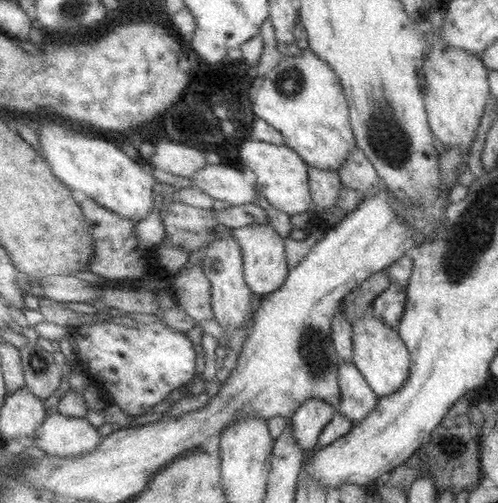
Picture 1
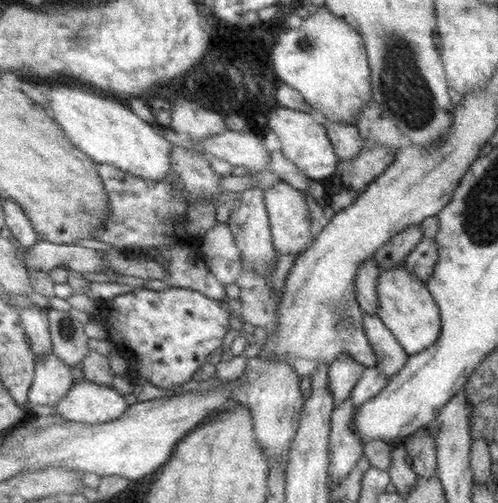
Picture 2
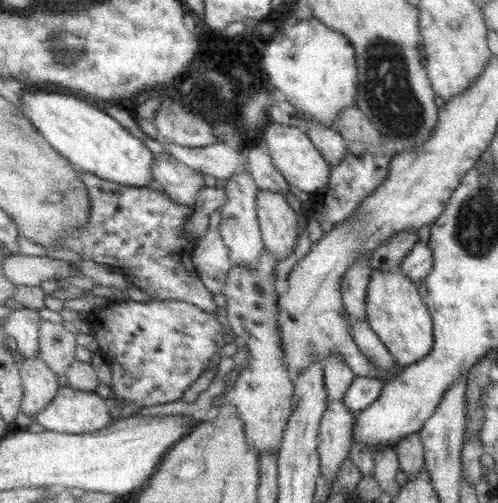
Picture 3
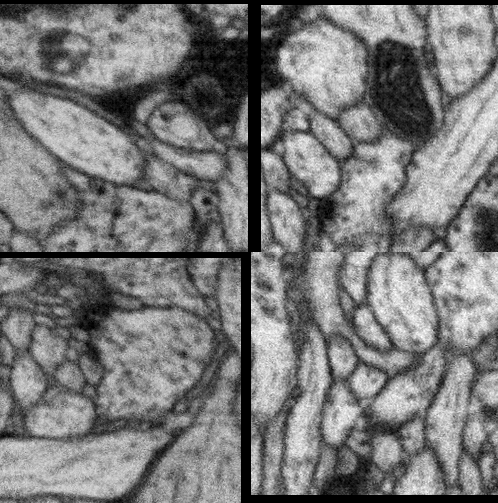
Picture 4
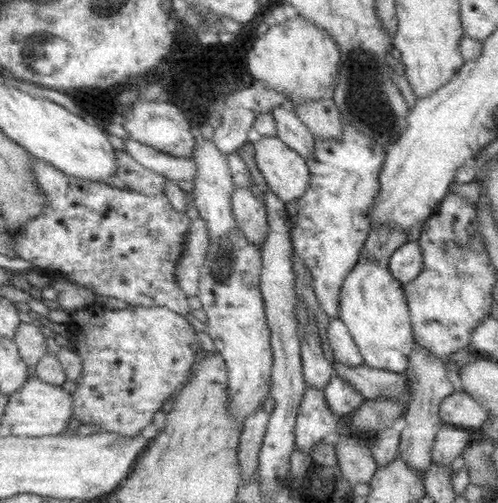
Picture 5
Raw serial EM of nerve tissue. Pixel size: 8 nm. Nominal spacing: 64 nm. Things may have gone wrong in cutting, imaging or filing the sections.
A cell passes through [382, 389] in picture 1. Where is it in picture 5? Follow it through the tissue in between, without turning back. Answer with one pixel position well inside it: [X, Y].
[373, 304]

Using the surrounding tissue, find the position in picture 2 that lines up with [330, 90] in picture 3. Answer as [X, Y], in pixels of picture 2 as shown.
[341, 78]

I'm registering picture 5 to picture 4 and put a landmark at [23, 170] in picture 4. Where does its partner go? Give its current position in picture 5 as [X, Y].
[3, 170]

